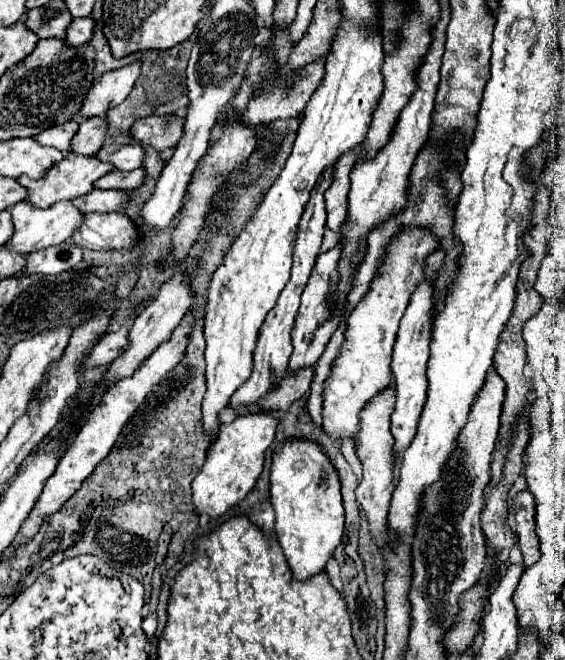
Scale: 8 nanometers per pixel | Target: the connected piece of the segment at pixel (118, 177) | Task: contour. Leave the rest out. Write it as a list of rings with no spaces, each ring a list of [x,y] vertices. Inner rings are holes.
[[[134,169],[134,171],[112,171],[96,181],[98,189],[124,189],[132,191],[142,187],[146,181],[146,169]]]

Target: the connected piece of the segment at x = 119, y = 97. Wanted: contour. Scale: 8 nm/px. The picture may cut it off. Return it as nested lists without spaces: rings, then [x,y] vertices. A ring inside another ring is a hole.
[[[134,61],[130,65],[124,65],[120,69],[114,69],[96,77],[78,115],[82,117],[106,115],[108,109],[120,105],[130,95],[130,89],[134,87],[134,81],[138,79],[140,67],[142,65]]]

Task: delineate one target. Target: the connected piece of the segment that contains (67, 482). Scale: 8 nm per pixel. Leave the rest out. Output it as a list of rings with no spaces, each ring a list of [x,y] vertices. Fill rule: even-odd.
[[[186,313],[186,317],[182,319],[182,325],[178,325],[170,337],[170,341],[166,341],[164,345],[160,345],[142,365],[142,369],[138,369],[132,377],[126,377],[126,379],[120,379],[114,387],[110,387],[110,391],[106,391],[106,395],[102,397],[100,405],[96,405],[92,409],[92,413],[88,415],[88,419],[84,421],[84,425],[80,427],[78,435],[74,437],[74,441],[70,443],[70,447],[66,449],[66,453],[62,455],[62,459],[58,461],[58,467],[56,471],[52,473],[52,477],[46,481],[44,485],[44,491],[40,495],[40,499],[36,501],[30,517],[24,521],[20,533],[16,535],[16,539],[12,541],[12,545],[2,553],[2,557],[8,557],[12,555],[14,547],[28,541],[40,527],[40,523],[56,513],[70,497],[72,493],[82,485],[82,481],[94,471],[94,467],[112,451],[112,447],[118,443],[120,439],[120,433],[124,429],[124,425],[128,423],[128,419],[136,413],[136,409],[140,407],[140,403],[154,391],[154,387],[158,385],[158,381],[164,379],[164,375],[168,371],[172,371],[180,361],[182,361],[182,355],[184,355],[184,349],[186,349],[186,339],[190,335],[190,327],[192,327],[192,313]]]

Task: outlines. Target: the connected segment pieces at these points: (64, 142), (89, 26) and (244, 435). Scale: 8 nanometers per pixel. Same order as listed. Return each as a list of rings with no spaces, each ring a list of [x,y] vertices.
[[[68,121],[64,125],[54,125],[46,131],[42,131],[34,139],[40,145],[50,145],[50,147],[60,149],[62,153],[70,153],[72,151],[72,137],[76,131],[78,131],[78,121]]]
[[[80,17],[80,19],[74,19],[72,25],[68,27],[68,33],[66,33],[66,41],[68,45],[82,45],[86,41],[90,41],[94,37],[94,27],[96,27],[96,21],[92,17]]]
[[[262,411],[254,415],[238,415],[230,425],[222,425],[222,431],[212,443],[202,471],[192,481],[192,505],[198,515],[218,519],[248,495],[262,473],[264,451],[274,441],[276,425],[278,421],[270,413]]]

